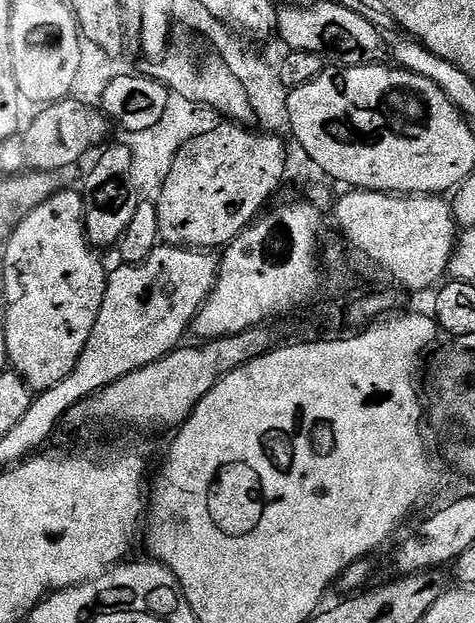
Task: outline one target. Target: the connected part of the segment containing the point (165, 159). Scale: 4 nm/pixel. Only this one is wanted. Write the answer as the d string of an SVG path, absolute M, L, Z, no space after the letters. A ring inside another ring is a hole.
M170 93L167 105L163 110L163 117L154 127L126 135L125 144L132 153L130 176L137 200L140 202L156 201L163 184L166 183L167 176L170 175L175 156L182 147L187 145L190 140L219 128L222 121L221 114L210 106L199 105L185 96Z

